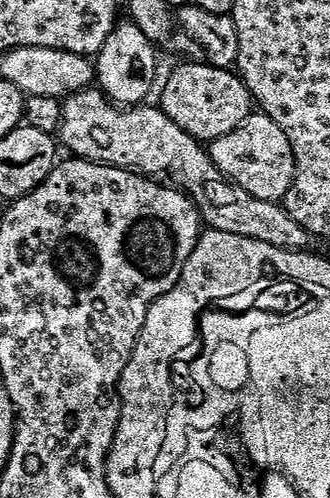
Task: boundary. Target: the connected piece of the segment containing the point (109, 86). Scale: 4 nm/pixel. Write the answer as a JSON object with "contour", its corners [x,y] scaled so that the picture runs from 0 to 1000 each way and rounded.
{"contour":[[[403,44],[361,46],[291,114],[291,157],[306,183],[361,213],[439,211],[452,203],[442,199],[464,185],[470,191],[473,171],[482,167],[479,104],[482,98],[467,86],[436,76],[436,60],[424,60],[424,52]]]}

